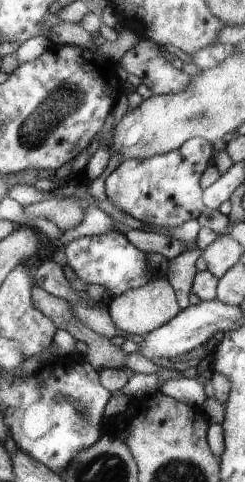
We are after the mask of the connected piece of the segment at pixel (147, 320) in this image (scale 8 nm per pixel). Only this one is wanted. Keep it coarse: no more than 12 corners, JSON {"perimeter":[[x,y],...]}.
{"perimeter":[[167,278],[108,304],[127,335],[145,335],[182,309]]}

